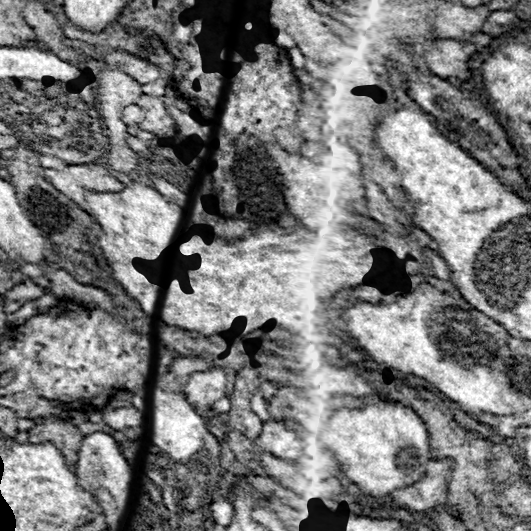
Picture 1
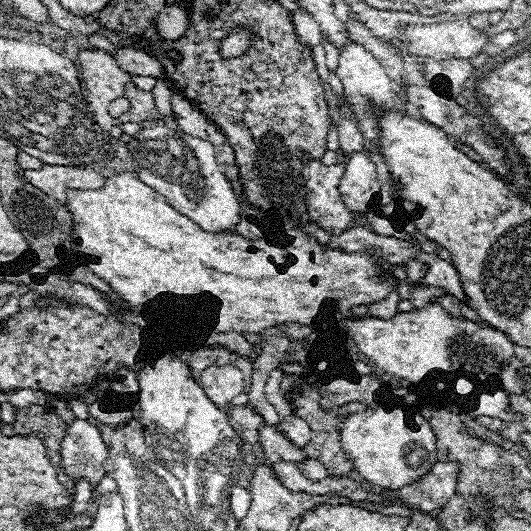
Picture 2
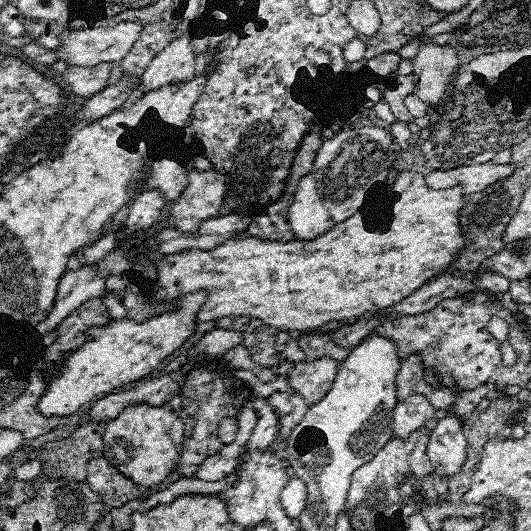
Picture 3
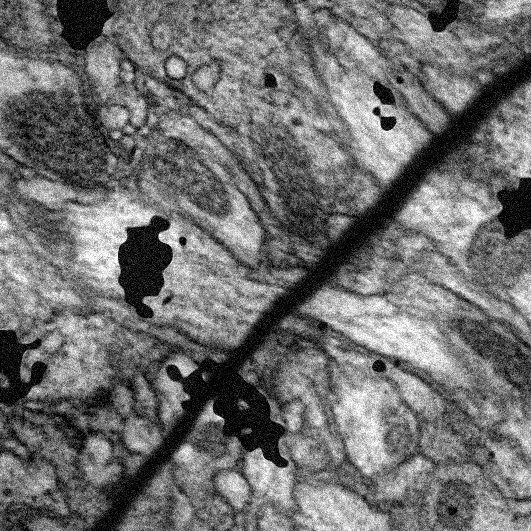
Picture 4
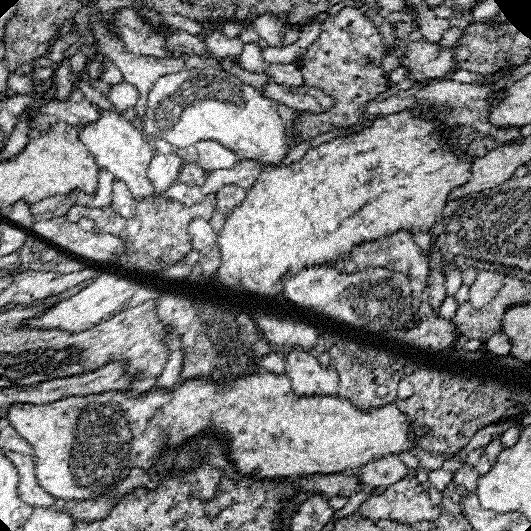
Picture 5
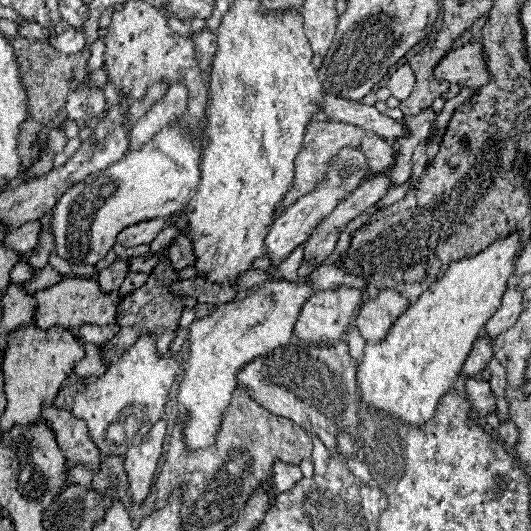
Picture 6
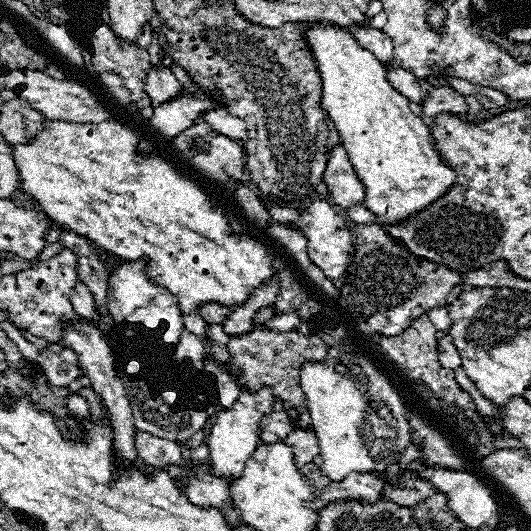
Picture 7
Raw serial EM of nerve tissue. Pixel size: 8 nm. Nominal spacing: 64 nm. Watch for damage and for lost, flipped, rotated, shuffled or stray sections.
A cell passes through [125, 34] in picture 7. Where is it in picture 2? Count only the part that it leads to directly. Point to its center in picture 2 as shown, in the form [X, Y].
[105, 79]

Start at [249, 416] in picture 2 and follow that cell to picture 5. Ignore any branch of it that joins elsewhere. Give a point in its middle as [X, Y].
[190, 172]

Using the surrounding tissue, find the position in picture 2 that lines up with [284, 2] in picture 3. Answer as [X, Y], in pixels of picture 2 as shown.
[244, 10]

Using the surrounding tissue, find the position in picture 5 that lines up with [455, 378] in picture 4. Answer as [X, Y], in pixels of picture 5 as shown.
[27, 321]

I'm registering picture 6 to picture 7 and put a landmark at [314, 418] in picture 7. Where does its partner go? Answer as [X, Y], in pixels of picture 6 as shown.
[118, 360]

